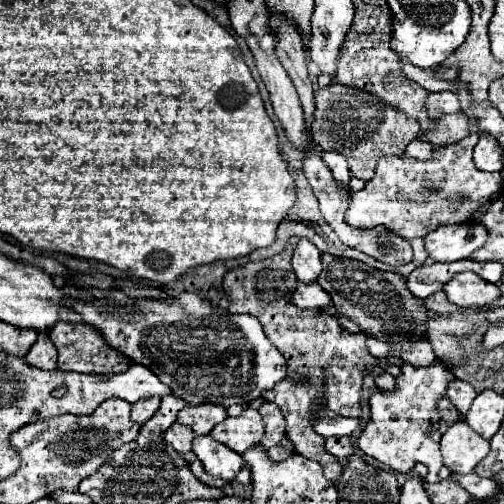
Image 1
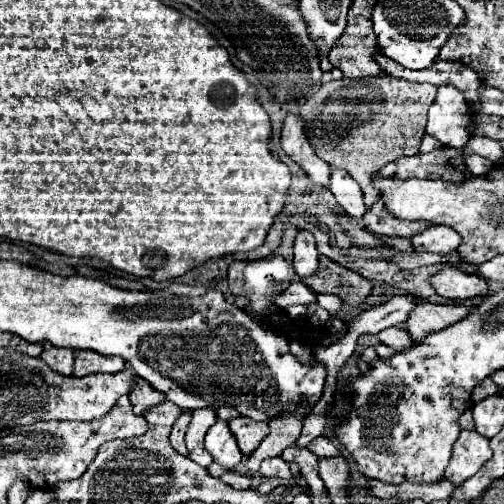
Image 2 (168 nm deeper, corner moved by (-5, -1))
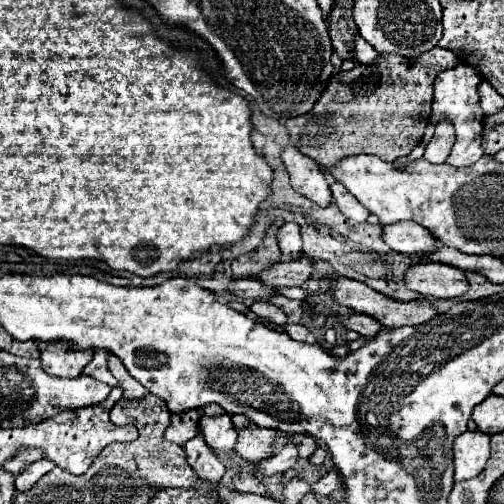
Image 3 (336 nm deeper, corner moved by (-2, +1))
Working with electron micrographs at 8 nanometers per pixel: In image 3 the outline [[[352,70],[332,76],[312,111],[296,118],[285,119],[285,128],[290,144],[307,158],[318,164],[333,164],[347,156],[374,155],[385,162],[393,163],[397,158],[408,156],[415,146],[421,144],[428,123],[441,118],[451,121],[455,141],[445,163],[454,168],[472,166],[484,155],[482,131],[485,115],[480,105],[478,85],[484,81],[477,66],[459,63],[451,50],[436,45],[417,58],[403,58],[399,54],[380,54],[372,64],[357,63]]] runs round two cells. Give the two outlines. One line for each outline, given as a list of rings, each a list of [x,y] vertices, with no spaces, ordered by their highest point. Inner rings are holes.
[[[436,45],[417,58],[403,58],[399,54],[380,54],[372,64],[357,63],[352,70],[332,76],[312,111],[296,118],[285,119],[285,128],[290,144],[307,158],[318,164],[333,164],[347,156],[374,155],[385,162],[393,163],[397,158],[408,156],[415,146],[421,144],[428,123],[433,122],[434,81],[441,71],[459,63],[451,50]]]
[[[458,63],[446,71],[441,71],[434,81],[434,98],[431,107],[432,118],[438,121],[447,118],[451,121],[455,131],[455,141],[445,163],[454,168],[472,166],[484,155],[482,144],[482,131],[484,131],[485,115],[480,105],[478,85],[484,81],[477,66],[467,63]]]

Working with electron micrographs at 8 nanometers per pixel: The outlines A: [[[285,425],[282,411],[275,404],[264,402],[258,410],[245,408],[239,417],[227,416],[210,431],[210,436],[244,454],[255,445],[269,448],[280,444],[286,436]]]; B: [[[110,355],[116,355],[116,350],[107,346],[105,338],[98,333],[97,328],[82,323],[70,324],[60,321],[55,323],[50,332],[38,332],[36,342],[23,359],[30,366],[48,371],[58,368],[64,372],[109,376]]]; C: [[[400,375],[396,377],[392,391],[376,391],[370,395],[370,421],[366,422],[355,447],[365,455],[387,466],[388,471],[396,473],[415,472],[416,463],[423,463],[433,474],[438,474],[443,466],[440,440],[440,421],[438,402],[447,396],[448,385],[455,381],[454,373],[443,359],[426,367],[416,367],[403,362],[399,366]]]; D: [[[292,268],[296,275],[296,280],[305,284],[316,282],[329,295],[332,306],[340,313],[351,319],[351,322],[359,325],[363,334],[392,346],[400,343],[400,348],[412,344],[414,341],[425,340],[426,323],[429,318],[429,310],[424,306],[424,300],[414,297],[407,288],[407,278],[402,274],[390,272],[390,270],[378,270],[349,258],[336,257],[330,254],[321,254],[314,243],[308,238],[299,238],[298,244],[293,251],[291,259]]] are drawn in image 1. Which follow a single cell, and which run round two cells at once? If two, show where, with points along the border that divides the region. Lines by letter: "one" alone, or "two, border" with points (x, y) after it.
A: two, border (258, 410), (264, 432), (257, 444)
B: two, border (48, 332), (47, 335), (56, 350), (57, 367)
C: one
D: two, border (322, 254), (322, 270), (315, 278), (315, 281)

